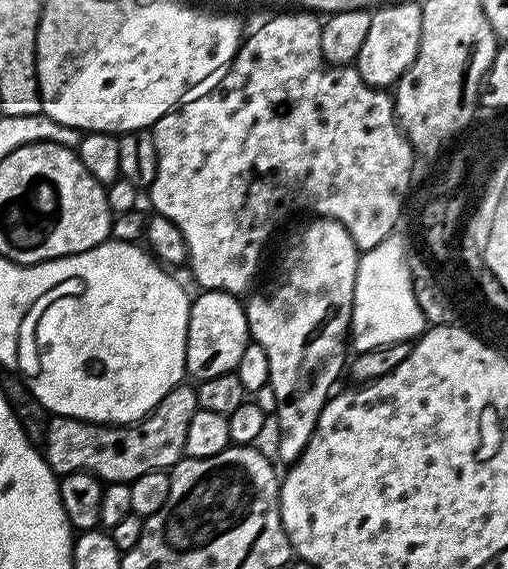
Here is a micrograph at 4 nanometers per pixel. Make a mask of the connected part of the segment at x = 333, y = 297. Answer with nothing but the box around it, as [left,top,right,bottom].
[246,217,360,463]

